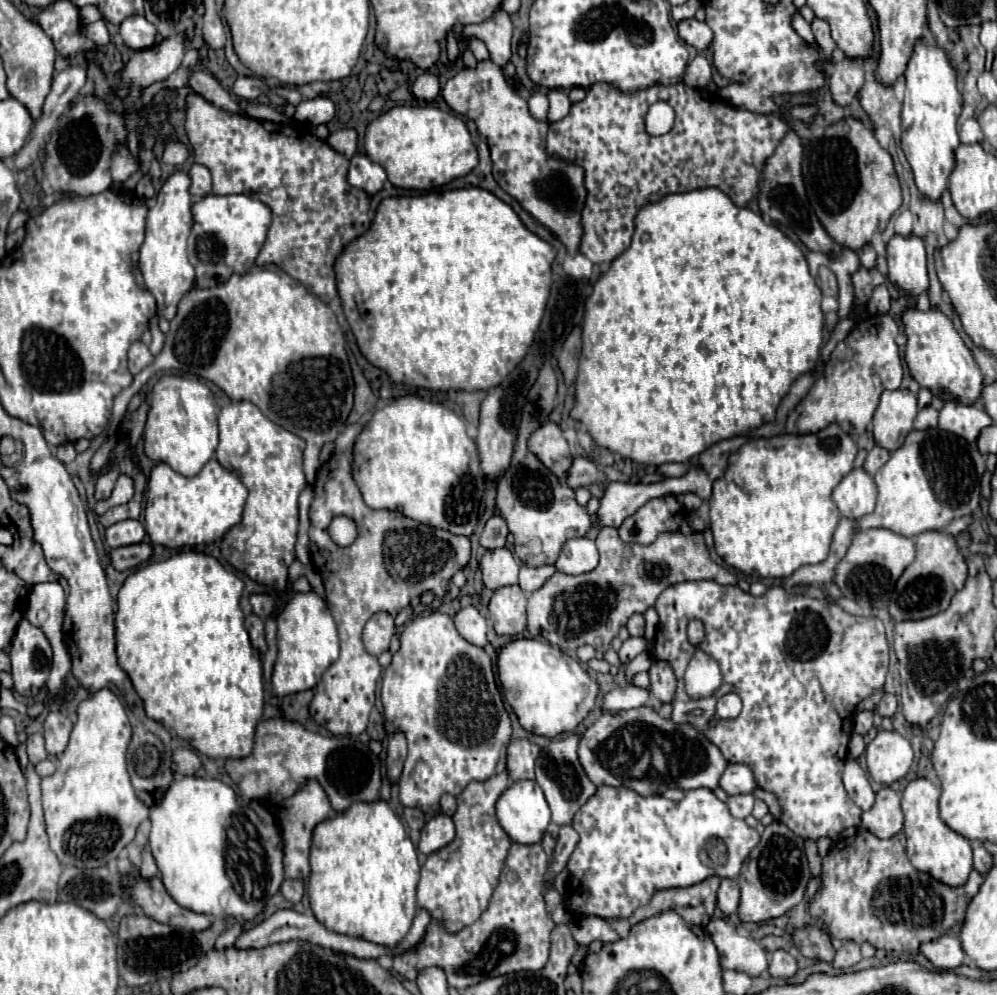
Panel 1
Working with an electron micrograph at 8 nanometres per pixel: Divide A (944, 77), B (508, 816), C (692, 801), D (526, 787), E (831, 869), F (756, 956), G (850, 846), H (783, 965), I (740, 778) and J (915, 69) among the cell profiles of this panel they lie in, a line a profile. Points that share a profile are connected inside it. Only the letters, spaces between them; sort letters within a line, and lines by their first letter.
A J
B D
C
E G
F
H
I

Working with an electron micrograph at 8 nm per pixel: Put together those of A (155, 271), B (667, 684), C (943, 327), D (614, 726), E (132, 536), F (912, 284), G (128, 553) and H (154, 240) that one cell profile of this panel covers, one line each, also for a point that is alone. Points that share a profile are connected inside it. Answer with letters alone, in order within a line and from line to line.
A H
B
C
D
E
F
G

